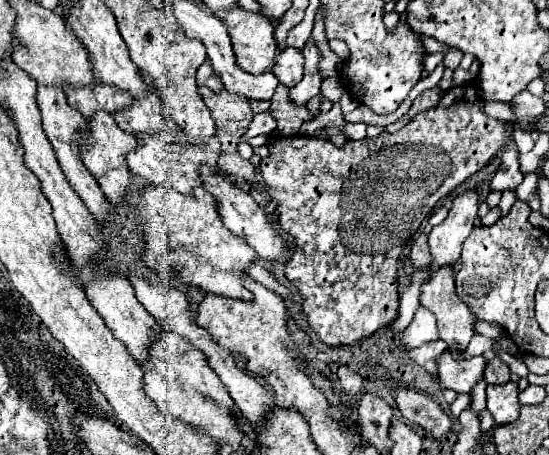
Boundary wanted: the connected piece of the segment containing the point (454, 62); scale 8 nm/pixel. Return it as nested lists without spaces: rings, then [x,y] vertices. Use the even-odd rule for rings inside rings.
[[[448,47],[447,52],[444,54],[443,63],[445,67],[454,70],[459,66],[462,57],[463,57],[463,53],[460,50],[454,47]]]

